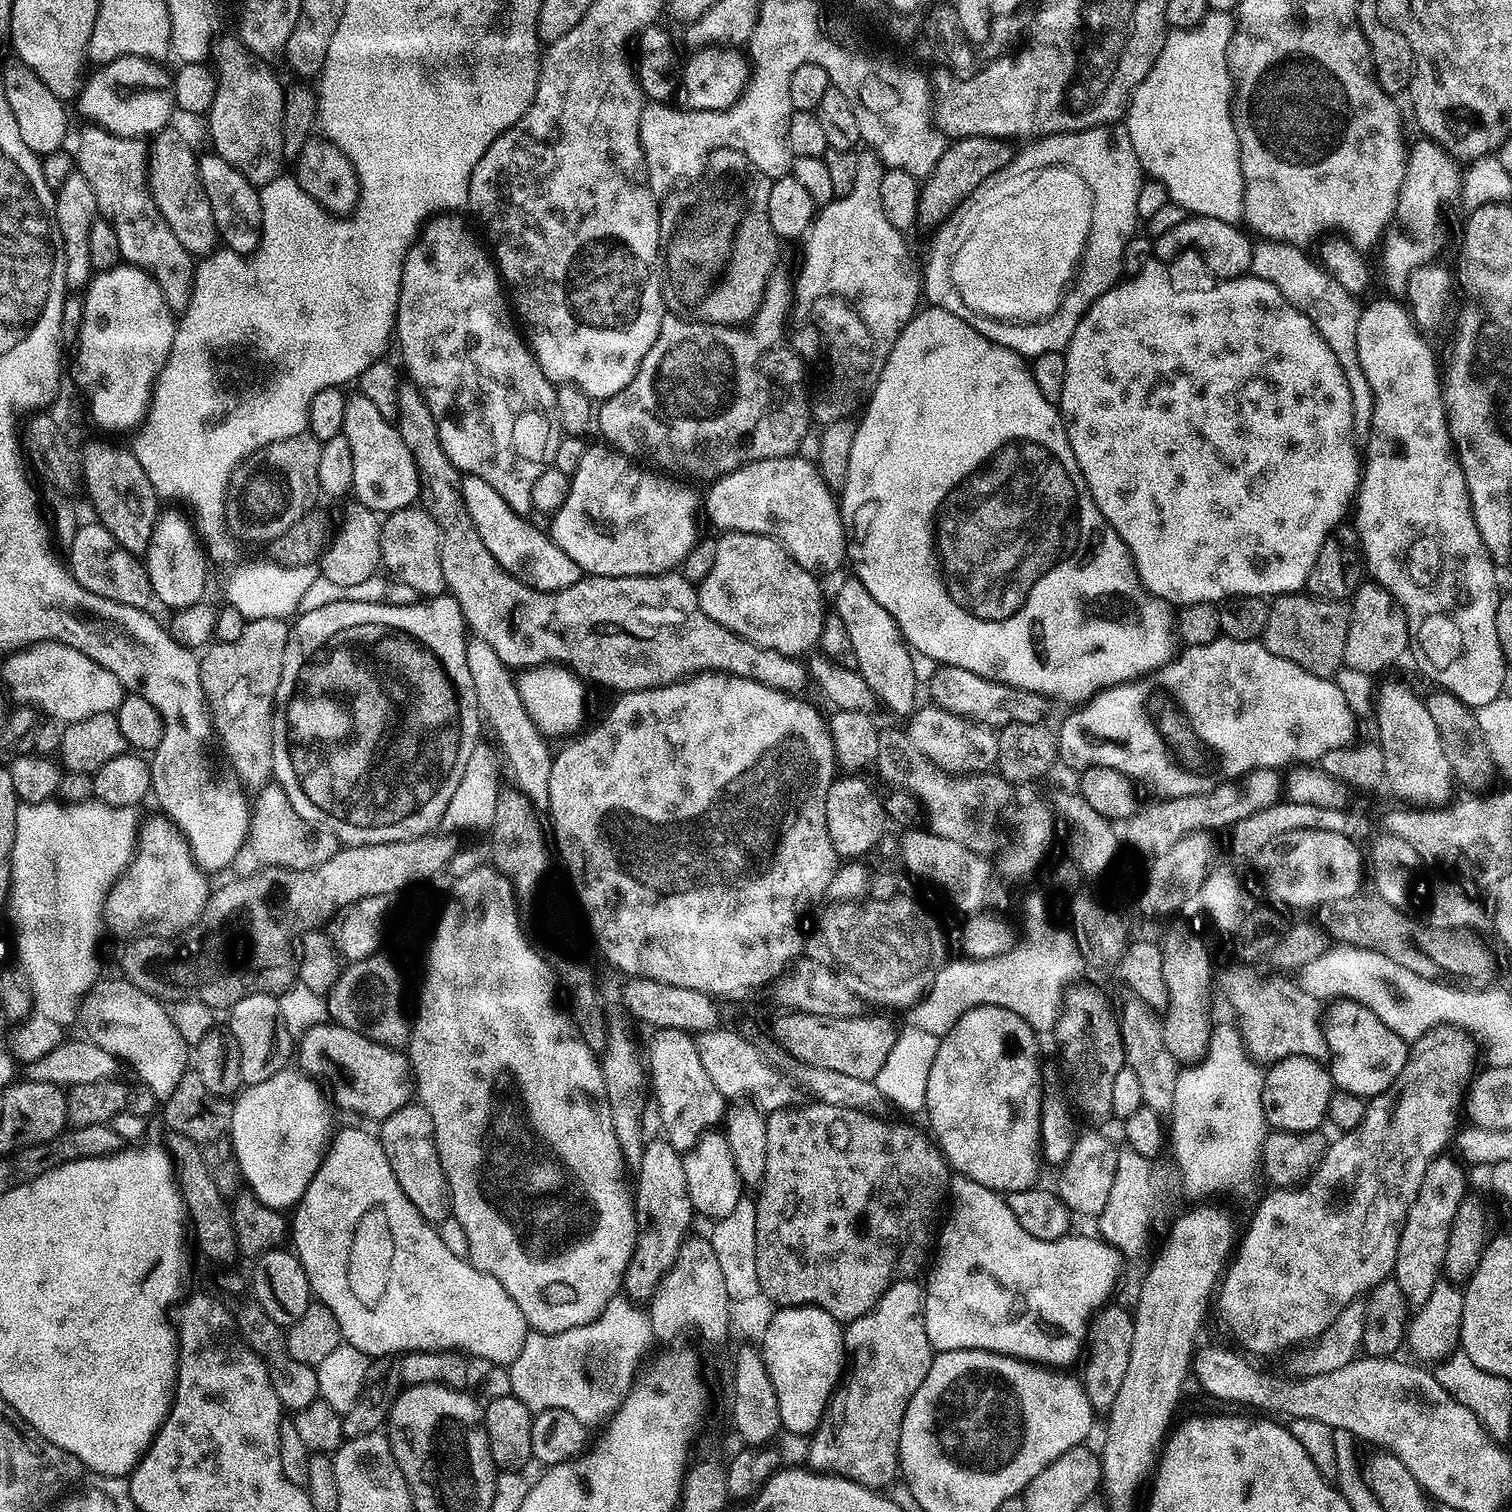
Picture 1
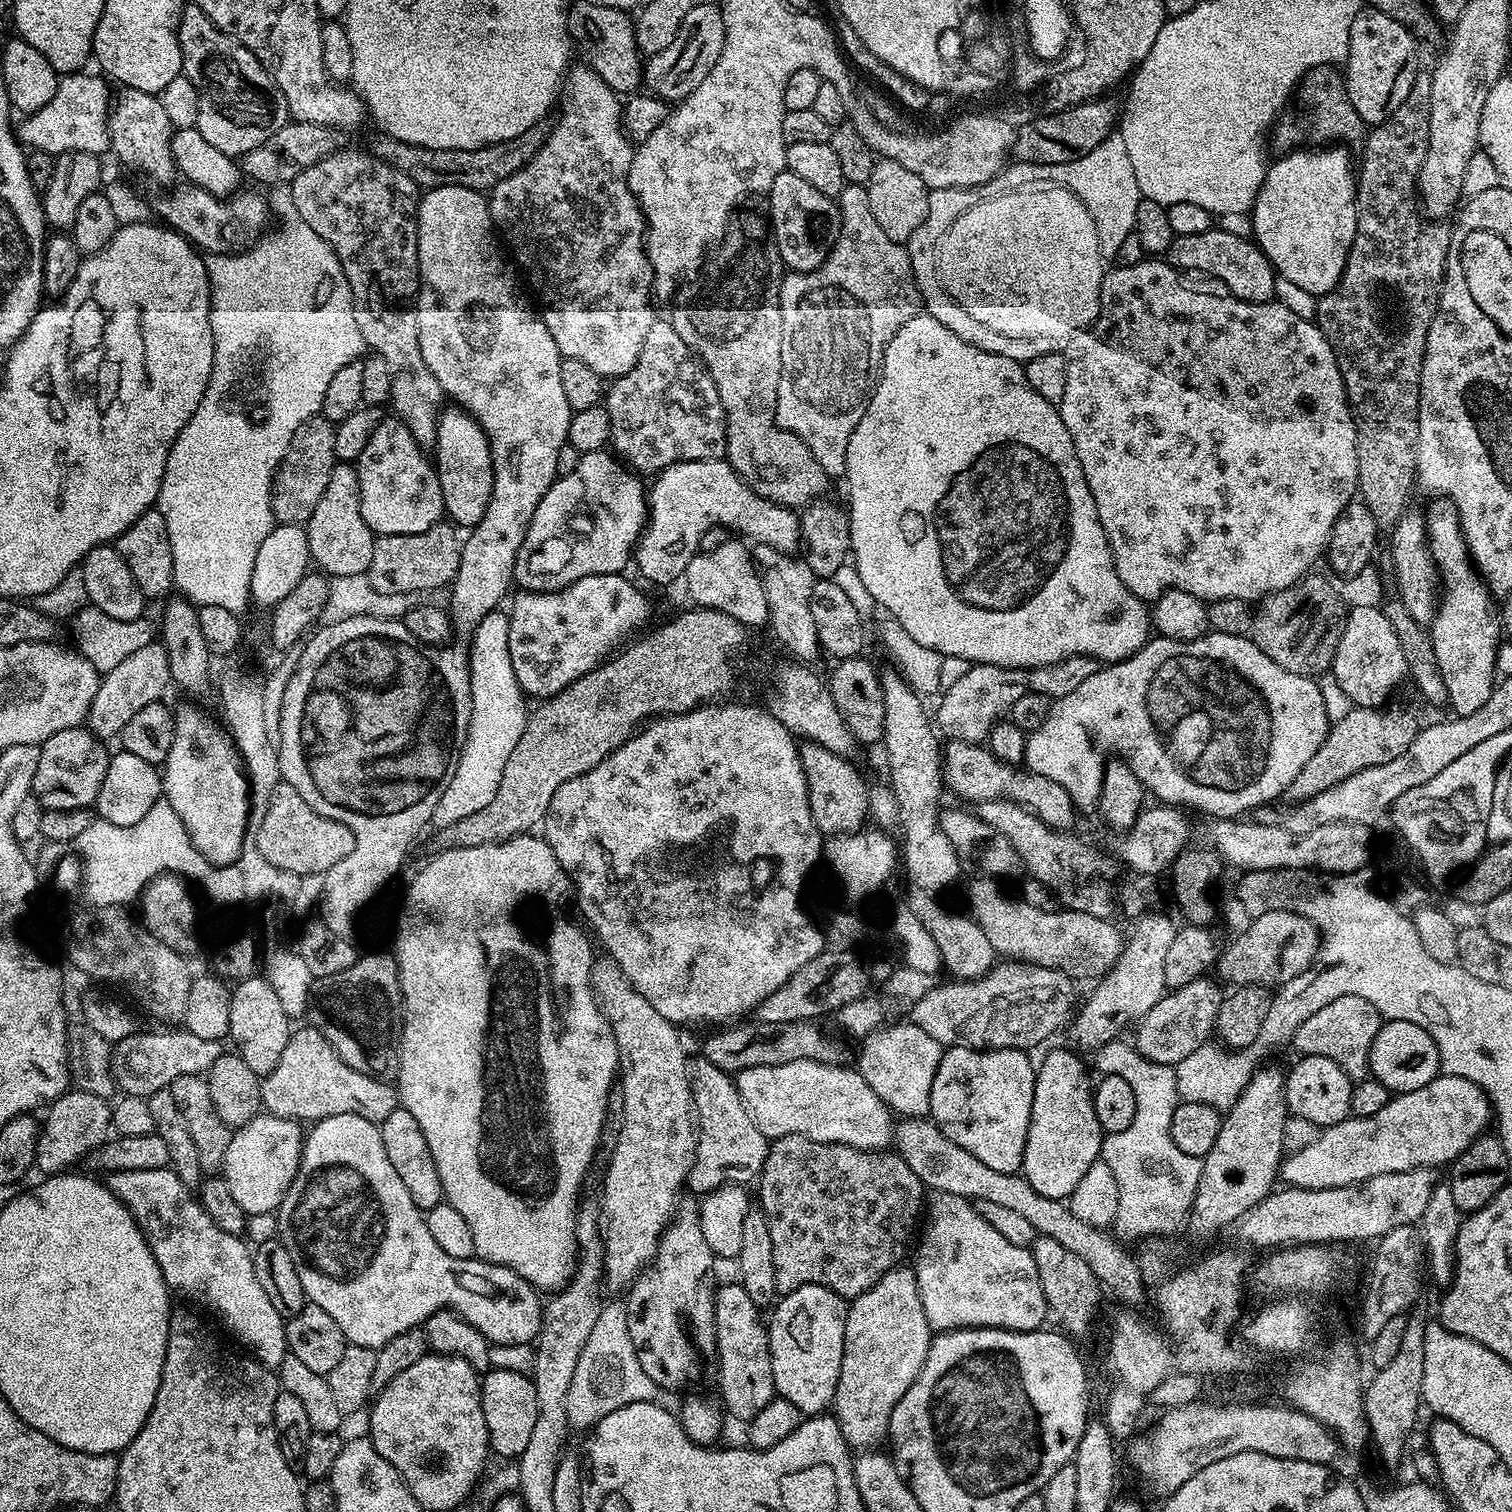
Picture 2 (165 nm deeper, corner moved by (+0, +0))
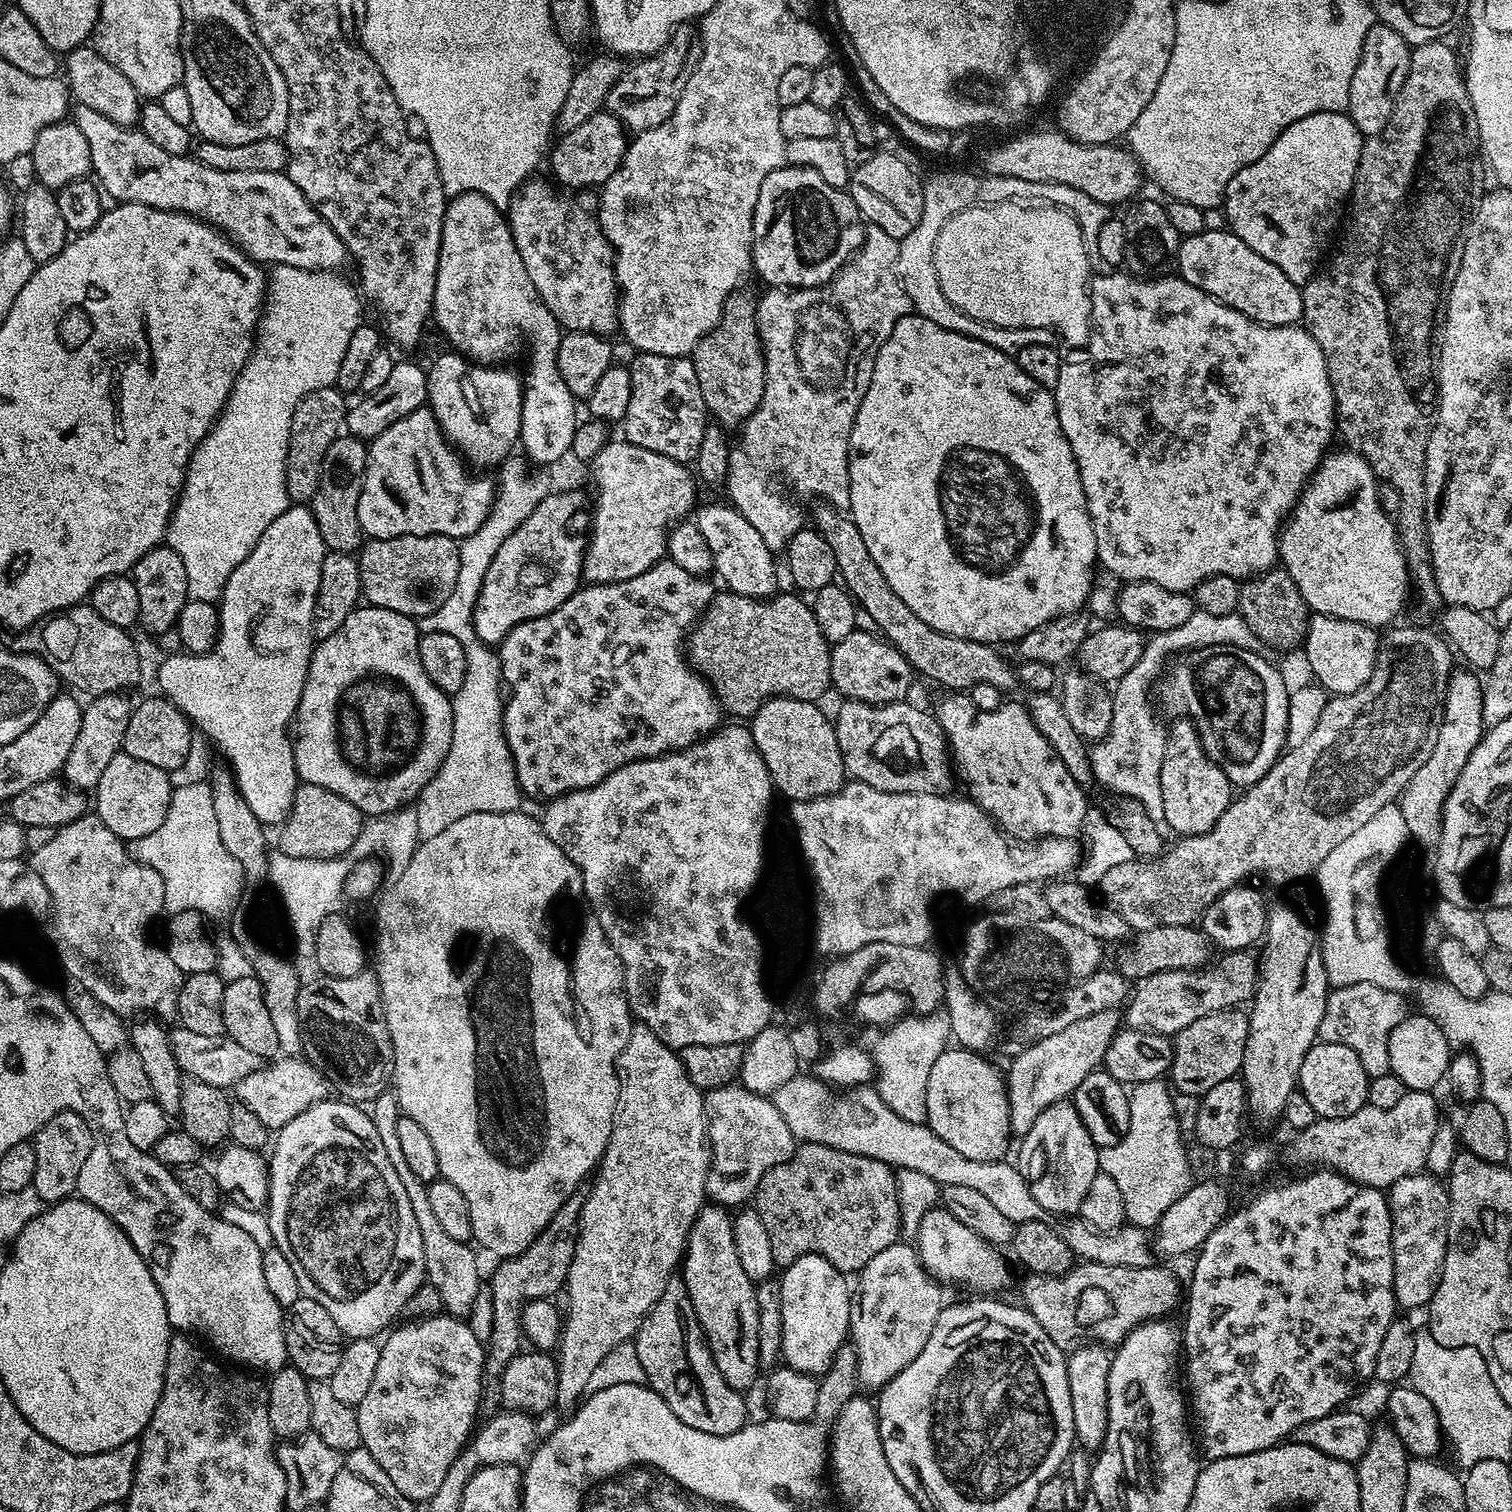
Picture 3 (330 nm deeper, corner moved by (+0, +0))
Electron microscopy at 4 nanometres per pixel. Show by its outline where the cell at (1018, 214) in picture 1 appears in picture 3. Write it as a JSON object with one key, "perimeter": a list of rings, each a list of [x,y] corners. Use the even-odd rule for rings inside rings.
{"perimeter":[[[1020,202],[1011,204],[982,204],[978,208],[967,208],[958,214],[954,214],[942,226],[938,234],[938,242],[934,246],[934,270],[938,274],[938,286],[942,294],[962,314],[970,314],[970,318],[978,318],[978,322],[986,322],[994,326],[1006,326],[1007,328],[1049,328],[1055,332],[1061,341],[1064,340],[1071,346],[1084,346],[1088,343],[1090,325],[1092,322],[1092,307],[1088,297],[1088,285],[1090,283],[1090,271],[1088,272],[1089,245],[1082,238],[1082,230],[1078,222],[1070,212],[1055,206],[1025,206]]]}

